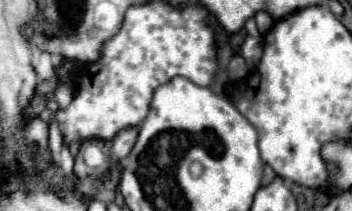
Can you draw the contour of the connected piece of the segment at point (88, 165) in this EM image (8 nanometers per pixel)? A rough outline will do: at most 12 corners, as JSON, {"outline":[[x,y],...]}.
{"outline":[[101,140],[81,144],[77,178],[99,176],[109,168],[109,148]]}

